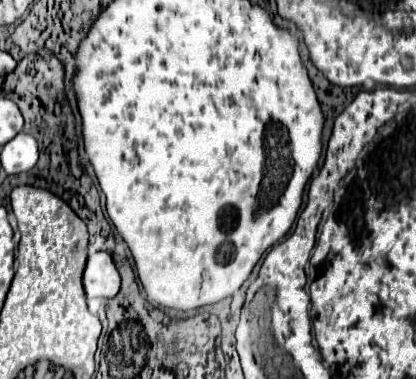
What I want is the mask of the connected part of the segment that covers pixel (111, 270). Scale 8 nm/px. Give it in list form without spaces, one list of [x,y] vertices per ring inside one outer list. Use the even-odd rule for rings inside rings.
[[[105,251],[89,253],[83,271],[83,287],[87,297],[115,297],[121,279],[113,265],[113,259]]]

